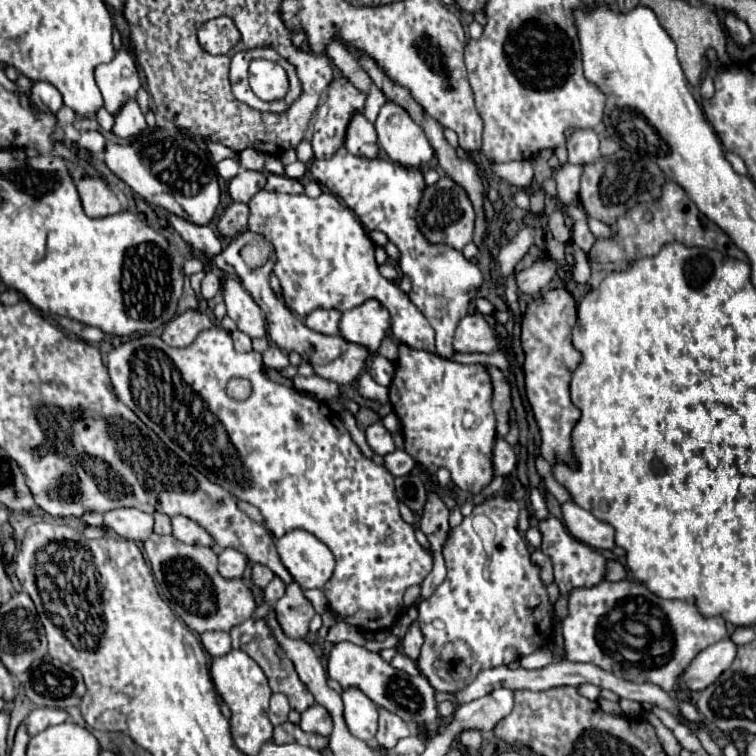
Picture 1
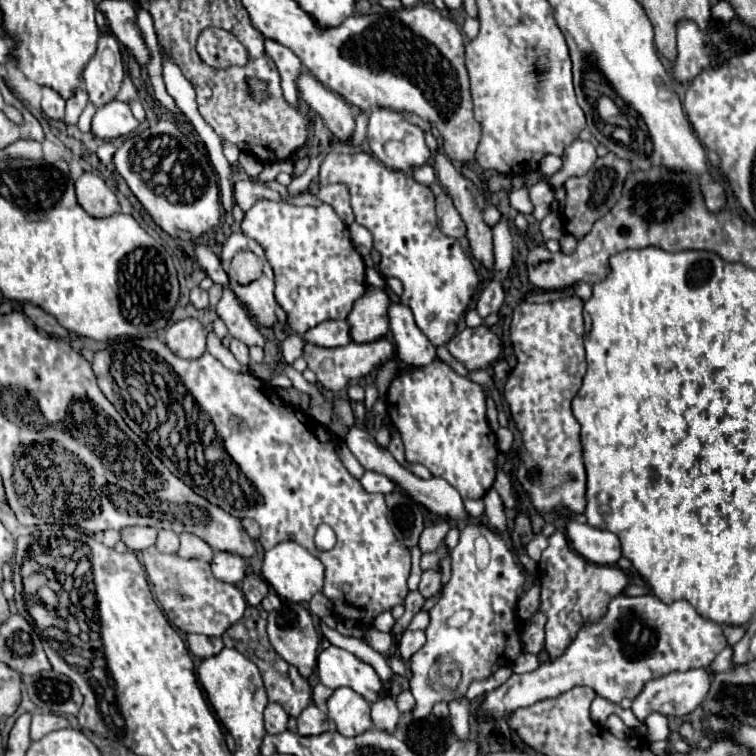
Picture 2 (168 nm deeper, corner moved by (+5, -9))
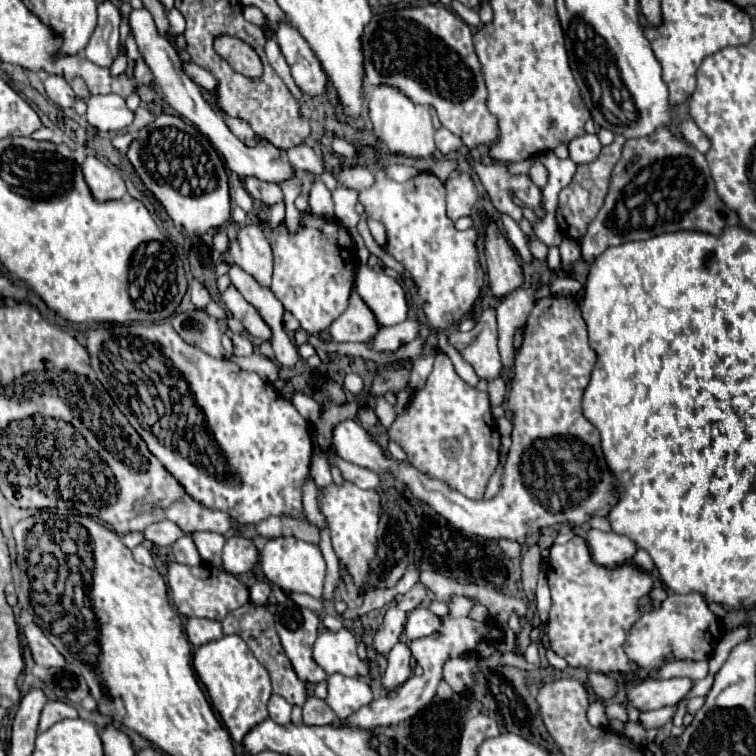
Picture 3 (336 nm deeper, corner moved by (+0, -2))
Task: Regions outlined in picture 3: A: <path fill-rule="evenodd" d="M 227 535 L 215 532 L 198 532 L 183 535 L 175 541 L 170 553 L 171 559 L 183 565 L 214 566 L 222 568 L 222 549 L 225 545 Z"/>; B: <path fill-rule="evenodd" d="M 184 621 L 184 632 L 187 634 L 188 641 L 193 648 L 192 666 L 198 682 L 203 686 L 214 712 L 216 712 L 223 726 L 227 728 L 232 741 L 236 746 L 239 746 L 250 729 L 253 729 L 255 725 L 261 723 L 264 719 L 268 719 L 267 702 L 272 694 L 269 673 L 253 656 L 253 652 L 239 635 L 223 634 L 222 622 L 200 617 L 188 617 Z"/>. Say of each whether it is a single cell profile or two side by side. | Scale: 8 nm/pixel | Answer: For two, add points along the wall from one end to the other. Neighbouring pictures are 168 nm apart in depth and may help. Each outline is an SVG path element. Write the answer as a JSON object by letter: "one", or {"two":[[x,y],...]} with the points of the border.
{"A":{"two":[[192,534],[191,538],[204,563]]},"B":{"two":[[223,636],[204,642],[193,649]]}}

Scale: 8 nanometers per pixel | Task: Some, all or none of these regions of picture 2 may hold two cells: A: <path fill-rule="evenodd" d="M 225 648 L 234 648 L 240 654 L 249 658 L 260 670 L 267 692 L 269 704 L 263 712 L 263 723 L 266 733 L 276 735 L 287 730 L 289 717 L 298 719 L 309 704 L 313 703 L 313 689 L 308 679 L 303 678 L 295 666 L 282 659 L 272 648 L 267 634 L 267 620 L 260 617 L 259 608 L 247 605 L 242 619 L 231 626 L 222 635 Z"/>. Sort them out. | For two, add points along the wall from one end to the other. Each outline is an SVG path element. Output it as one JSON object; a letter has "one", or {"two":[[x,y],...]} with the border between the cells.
{"A":{"two":[[269,702],[275,701],[288,717]]}}

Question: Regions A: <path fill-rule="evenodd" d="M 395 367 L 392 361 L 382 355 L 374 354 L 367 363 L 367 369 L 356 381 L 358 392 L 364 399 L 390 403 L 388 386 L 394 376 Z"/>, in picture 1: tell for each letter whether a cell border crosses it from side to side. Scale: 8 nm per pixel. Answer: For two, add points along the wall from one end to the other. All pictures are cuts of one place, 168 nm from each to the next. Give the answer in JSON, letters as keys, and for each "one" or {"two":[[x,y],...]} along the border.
{"A":{"two":[[367,369],[368,374],[375,381],[387,388]]}}

